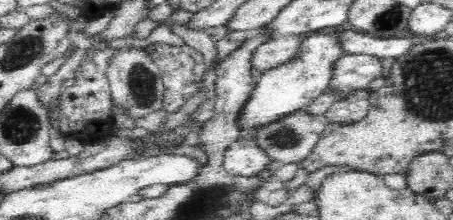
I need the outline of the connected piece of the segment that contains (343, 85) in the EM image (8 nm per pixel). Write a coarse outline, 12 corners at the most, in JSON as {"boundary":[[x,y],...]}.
{"boundary":[[346,54],[327,92],[348,95],[384,73],[378,56]]}

